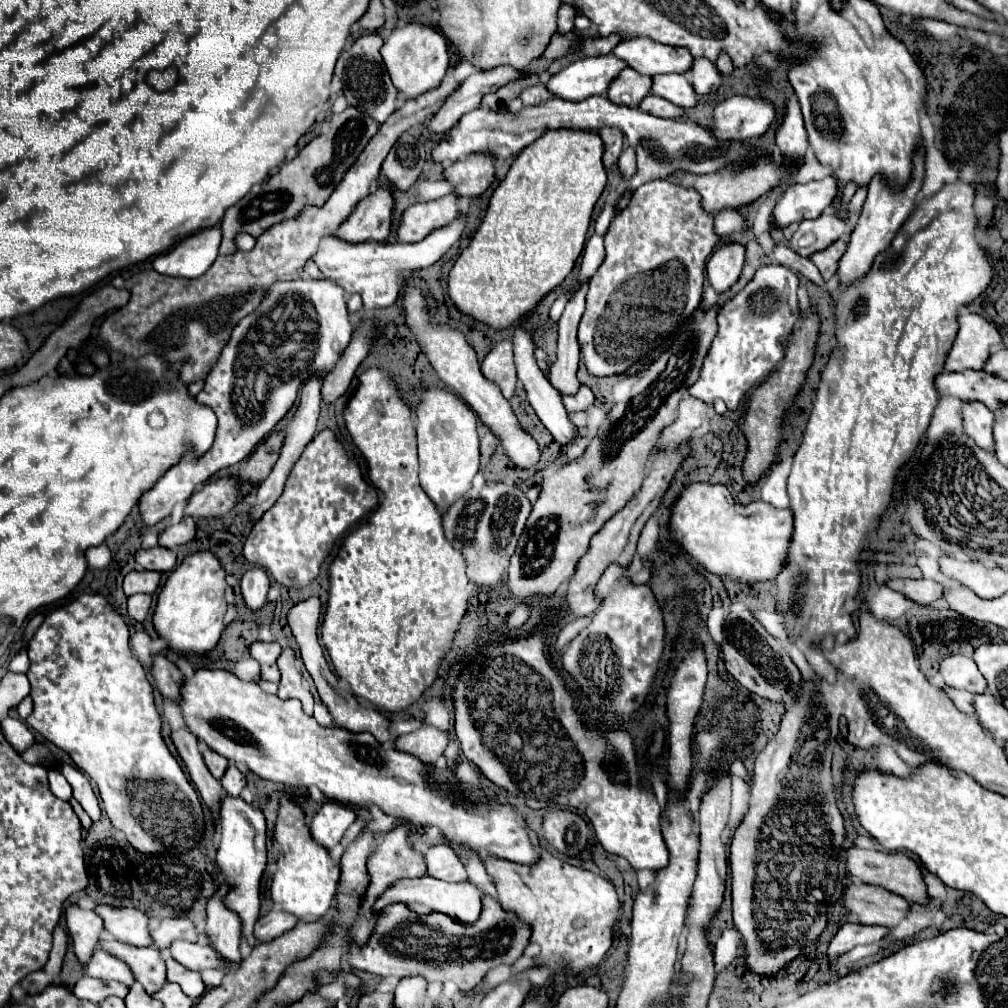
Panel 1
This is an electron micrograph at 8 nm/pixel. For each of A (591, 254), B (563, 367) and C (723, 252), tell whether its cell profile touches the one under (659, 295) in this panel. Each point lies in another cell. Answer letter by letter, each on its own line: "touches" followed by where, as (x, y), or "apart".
A: touches (603, 258)
B: touches (579, 322)
C: touches (706, 263)

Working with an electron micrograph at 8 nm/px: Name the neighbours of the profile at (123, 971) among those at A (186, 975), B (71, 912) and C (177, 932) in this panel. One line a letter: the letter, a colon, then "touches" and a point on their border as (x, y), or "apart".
A: apart
B: touches (91, 956)
C: apart

